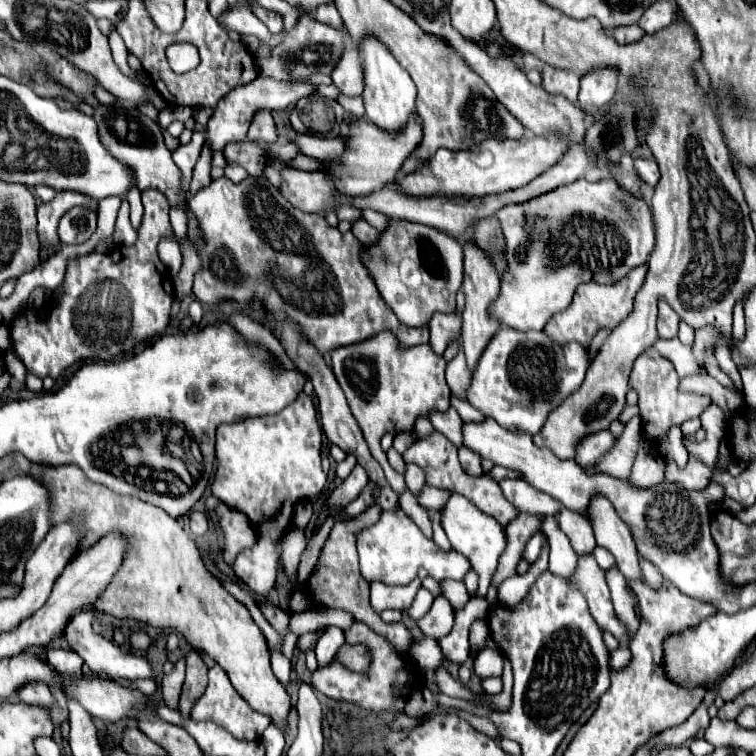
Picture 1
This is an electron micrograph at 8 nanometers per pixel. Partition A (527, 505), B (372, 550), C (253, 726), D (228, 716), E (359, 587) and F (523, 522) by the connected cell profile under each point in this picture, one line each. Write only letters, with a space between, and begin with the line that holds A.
A
B
C D
E
F

